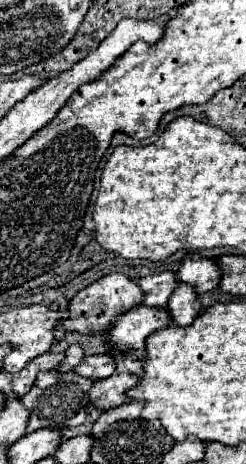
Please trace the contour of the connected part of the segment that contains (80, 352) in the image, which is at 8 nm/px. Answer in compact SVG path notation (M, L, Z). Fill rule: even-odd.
M70 345L70 349L66 351L66 359L60 363L60 367L58 367L58 371L72 371L80 361L84 359L84 349L82 349L82 345Z

